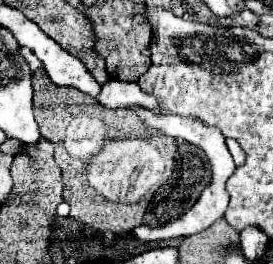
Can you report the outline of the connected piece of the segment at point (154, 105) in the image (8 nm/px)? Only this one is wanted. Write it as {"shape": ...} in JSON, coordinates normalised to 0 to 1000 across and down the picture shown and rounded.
{"shape":[[[399,303],[392,318],[370,326],[355,386],[377,409],[399,409],[399,417],[443,417],[443,409],[487,409],[487,402],[502,402],[502,409],[538,409],[553,424],[582,424],[582,432],[604,424],[590,409],[582,379],[568,379],[568,364],[531,356],[509,333],[509,318],[495,318],[495,311]]]}

